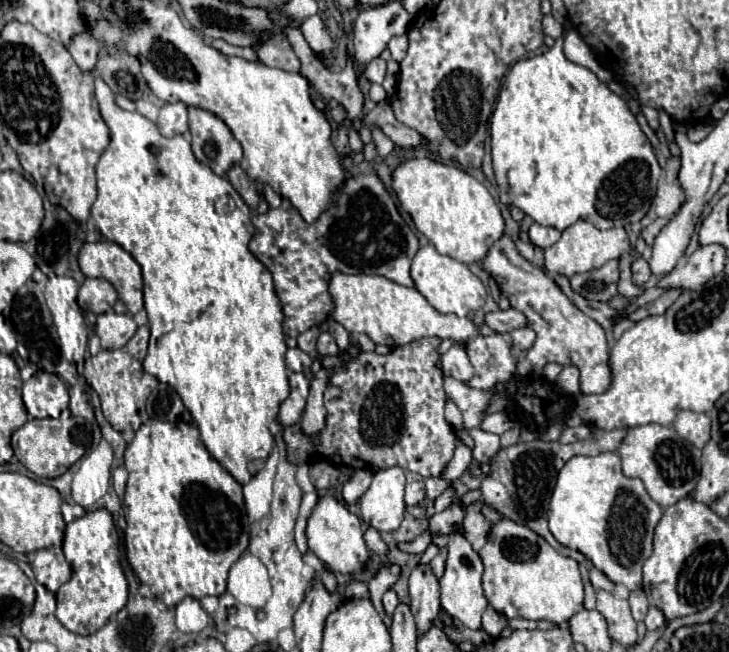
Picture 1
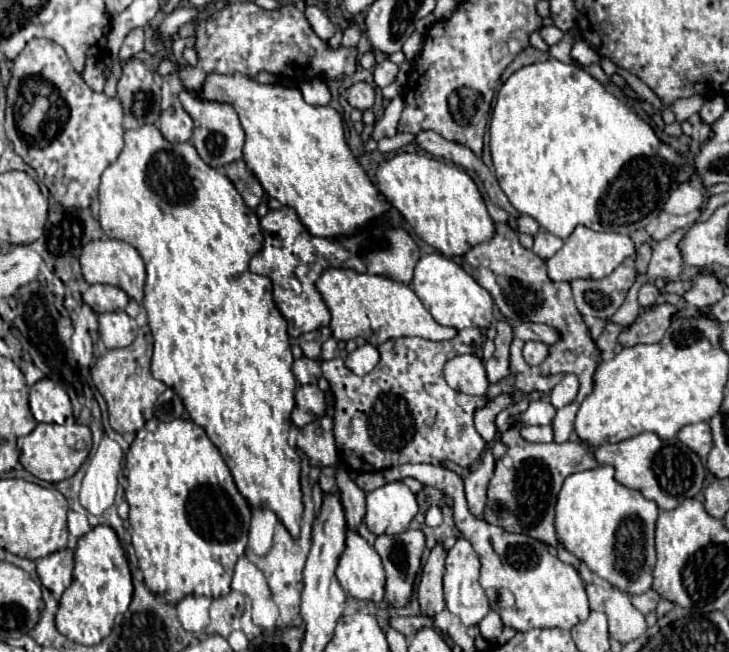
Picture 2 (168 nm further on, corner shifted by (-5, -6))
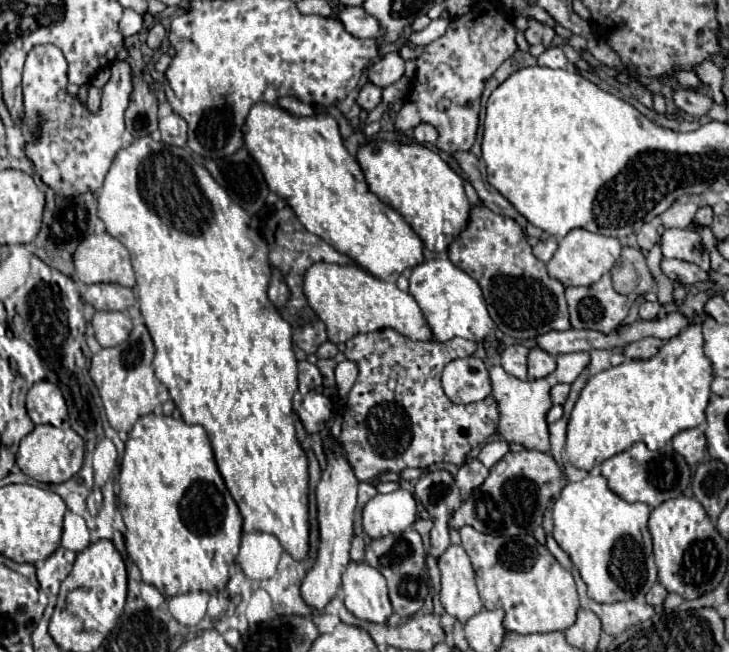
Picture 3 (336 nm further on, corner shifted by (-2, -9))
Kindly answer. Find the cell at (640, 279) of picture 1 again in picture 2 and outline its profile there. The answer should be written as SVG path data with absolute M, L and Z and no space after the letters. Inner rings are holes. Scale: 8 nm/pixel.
M652 282L642 284L642 288L640 288L640 292L638 292L638 302L640 302L640 306L642 306L642 308L650 308L650 306L654 306L656 298L658 298L658 288L656 288Z

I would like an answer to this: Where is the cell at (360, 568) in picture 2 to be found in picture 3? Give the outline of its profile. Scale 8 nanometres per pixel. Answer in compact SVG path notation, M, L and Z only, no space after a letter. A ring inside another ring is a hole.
M349 563L343 573L343 595L345 607L357 619L381 625L393 613L385 577L367 563Z

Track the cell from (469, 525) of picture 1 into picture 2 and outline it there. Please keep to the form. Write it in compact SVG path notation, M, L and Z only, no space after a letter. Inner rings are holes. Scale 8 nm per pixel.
M484 452L482 456L482 464L476 472L470 472L464 478L464 490L466 490L466 500L468 500L468 508L472 510L472 514L476 514L476 518L484 518L484 506L486 506L486 486L492 478L494 472L494 458L490 452Z

